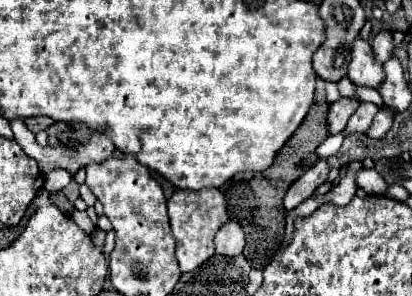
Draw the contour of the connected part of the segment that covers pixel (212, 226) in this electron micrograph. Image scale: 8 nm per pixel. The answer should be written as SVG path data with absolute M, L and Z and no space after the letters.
M176 190L168 200L168 216L176 238L176 258L182 274L196 270L202 262L214 256L214 234L228 220L226 200L220 190Z

